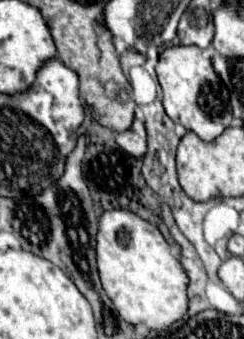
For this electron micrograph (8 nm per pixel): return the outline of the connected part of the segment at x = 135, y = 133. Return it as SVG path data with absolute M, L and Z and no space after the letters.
M134 120L134 124L126 130L116 134L116 144L130 156L134 158L142 158L146 152L146 130L144 130L144 122Z

